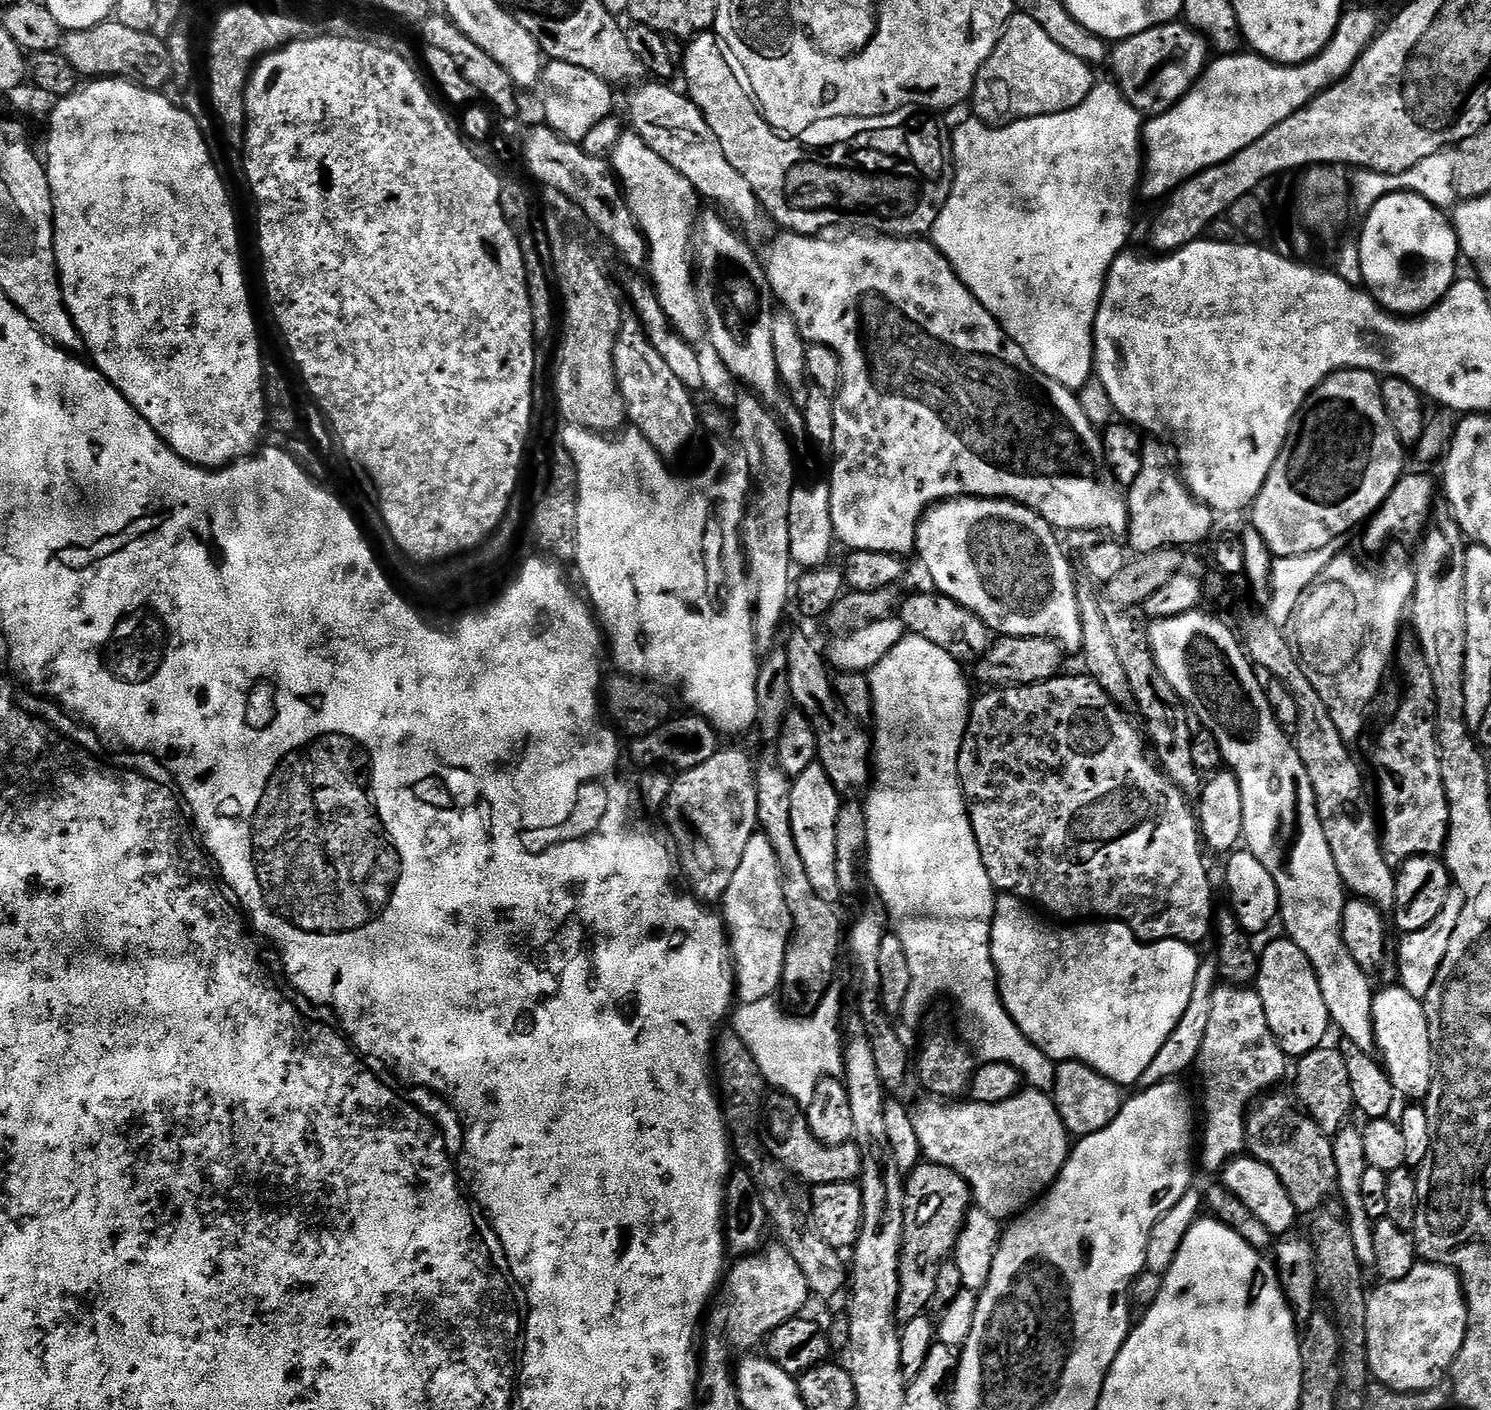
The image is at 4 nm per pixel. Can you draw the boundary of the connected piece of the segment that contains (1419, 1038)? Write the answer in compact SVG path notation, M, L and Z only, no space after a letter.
M1399 986L1384 988L1381 992L1379 989L1372 998L1372 1021L1379 1059L1397 1093L1403 1099L1405 1096L1408 1102L1423 1101L1433 1091L1438 1065L1422 1001L1406 994L1406 990Z

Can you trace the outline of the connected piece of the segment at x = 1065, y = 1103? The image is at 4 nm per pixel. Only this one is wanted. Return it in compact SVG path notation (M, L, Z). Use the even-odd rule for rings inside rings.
M1065 1060L1056 1065L1056 1081L1050 1090L1050 1095L1056 1102L1056 1109L1066 1126L1069 1137L1079 1138L1098 1134L1114 1122L1124 1105L1125 1097L1120 1096L1121 1085L1115 1084L1101 1072L1083 1064L1081 1060Z

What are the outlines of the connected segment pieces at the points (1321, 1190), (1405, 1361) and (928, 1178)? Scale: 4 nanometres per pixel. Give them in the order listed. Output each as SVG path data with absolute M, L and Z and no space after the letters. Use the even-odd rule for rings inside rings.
M1295 1111L1268 1120L1261 1128L1256 1114L1249 1115L1246 1148L1255 1160L1266 1162L1266 1166L1282 1178L1282 1186L1286 1186L1286 1194L1290 1194L1290 1202L1294 1202L1297 1213L1315 1214L1321 1211L1324 1196L1337 1195L1338 1166L1334 1162L1330 1137L1303 1111Z
M1418 1262L1406 1278L1398 1282L1380 1282L1376 1289L1368 1292L1368 1305L1366 1306L1366 1346L1368 1347L1368 1371L1371 1379L1378 1384L1385 1384L1387 1388L1393 1388L1399 1392L1425 1392L1431 1388L1437 1387L1440 1380L1449 1375L1452 1363L1456 1360L1456 1355L1462 1350L1462 1342L1466 1338L1468 1329L1468 1301L1464 1294L1464 1285L1460 1283L1460 1275L1454 1268L1448 1268L1444 1264L1430 1264L1427 1262Z
M921 1162L913 1172L907 1173L904 1182L904 1237L900 1247L900 1285L896 1303L896 1319L901 1325L925 1315L926 1309L931 1305L940 1264L955 1253L960 1228L973 1204L972 1190L968 1183L946 1166Z

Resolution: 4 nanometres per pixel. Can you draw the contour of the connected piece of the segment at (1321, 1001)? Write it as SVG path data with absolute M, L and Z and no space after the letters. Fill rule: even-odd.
M1287 938L1272 940L1265 946L1264 952L1259 953L1259 968L1254 981L1254 991L1262 998L1262 1006L1266 1010L1266 1022L1270 1030L1279 1040L1284 1055L1289 1058L1299 1058L1315 1048L1321 1047L1328 1036L1330 1021L1326 1010L1326 998L1322 998L1322 986L1318 986L1318 978L1314 966L1310 966L1310 958L1294 946L1294 942Z

